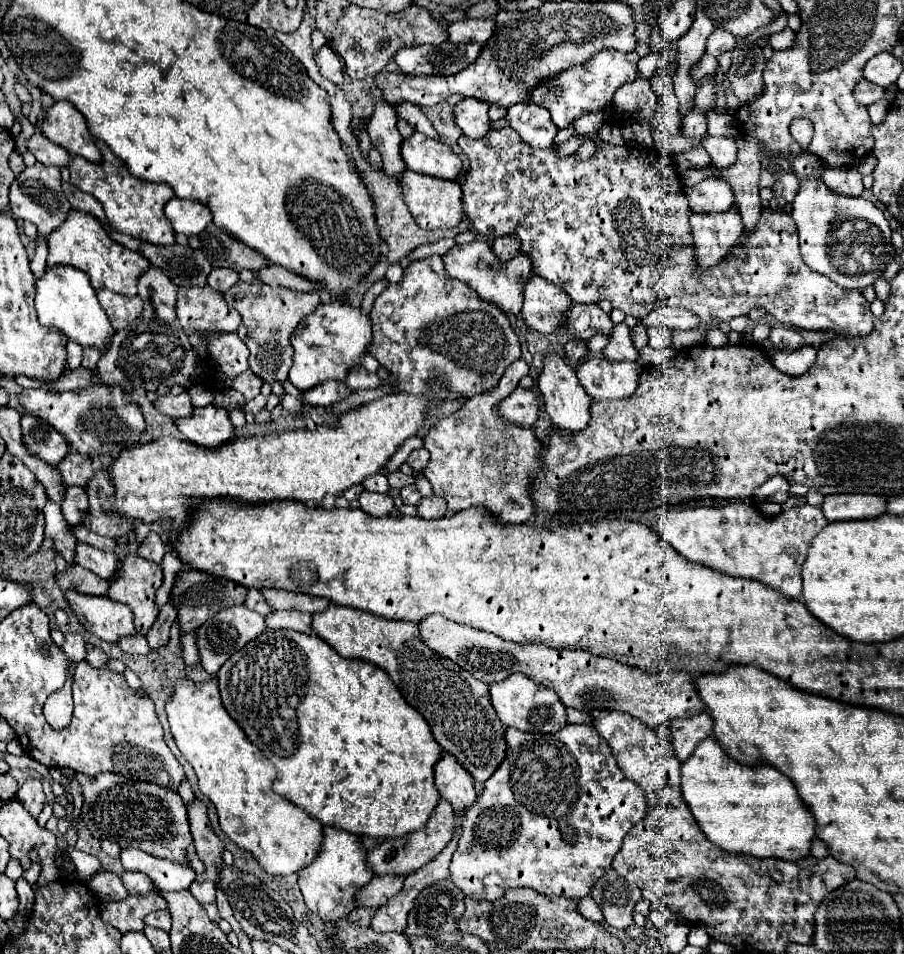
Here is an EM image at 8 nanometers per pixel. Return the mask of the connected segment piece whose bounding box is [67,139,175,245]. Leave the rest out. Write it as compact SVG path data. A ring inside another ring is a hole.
M97 139L95 143L103 153L103 161L101 163L89 163L83 157L73 157L71 163L67 165L69 173L71 173L71 183L77 189L91 193L95 199L101 201L109 225L113 229L117 229L119 233L139 237L139 239L143 239L147 243L155 243L155 245L173 245L175 243L175 231L163 213L165 203L175 197L173 189L165 183L151 183L151 181L135 179L129 173L127 165L123 161L119 161L103 141Z

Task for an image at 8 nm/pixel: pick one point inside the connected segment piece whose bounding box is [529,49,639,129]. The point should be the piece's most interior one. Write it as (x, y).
(586, 89)

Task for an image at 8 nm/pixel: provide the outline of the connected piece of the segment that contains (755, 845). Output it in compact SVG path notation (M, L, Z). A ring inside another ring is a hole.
M707 737L699 743L691 759L681 765L681 771L683 799L707 839L717 847L759 859L779 857L799 861L811 855L815 819L811 819L811 811L799 803L799 793L791 779L775 771L775 767L743 767L719 747L715 737Z

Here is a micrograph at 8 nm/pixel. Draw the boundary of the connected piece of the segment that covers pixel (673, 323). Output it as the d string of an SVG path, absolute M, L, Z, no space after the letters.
M659 307L651 311L643 321L645 327L667 327L667 329L695 329L699 325L699 317L683 307Z

